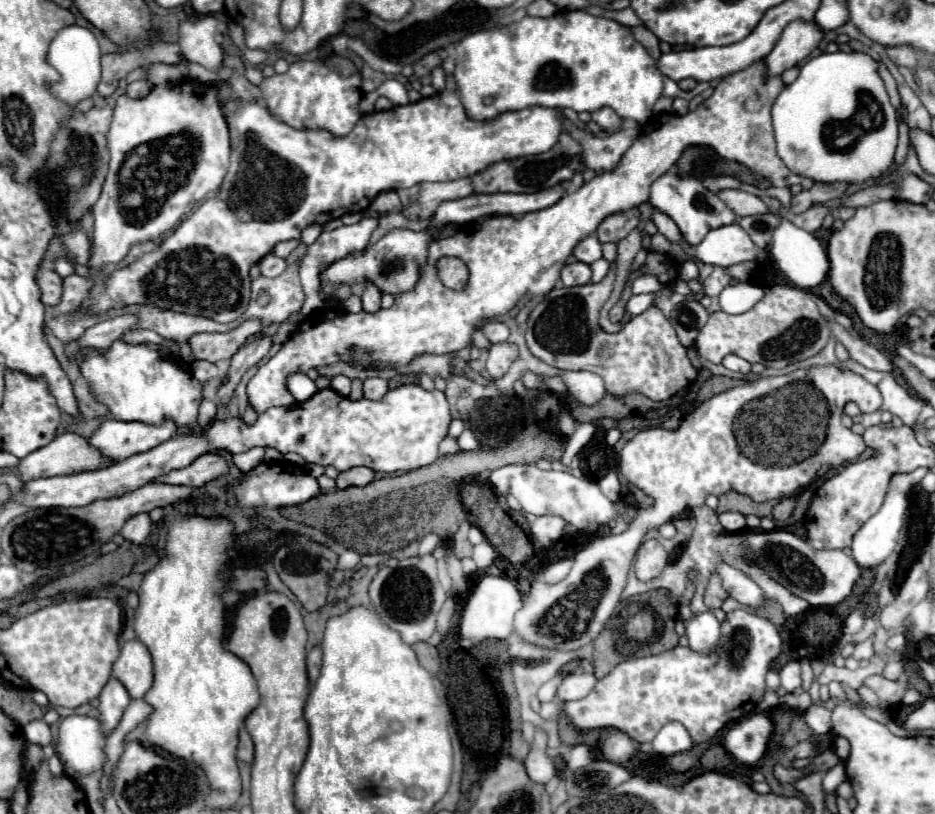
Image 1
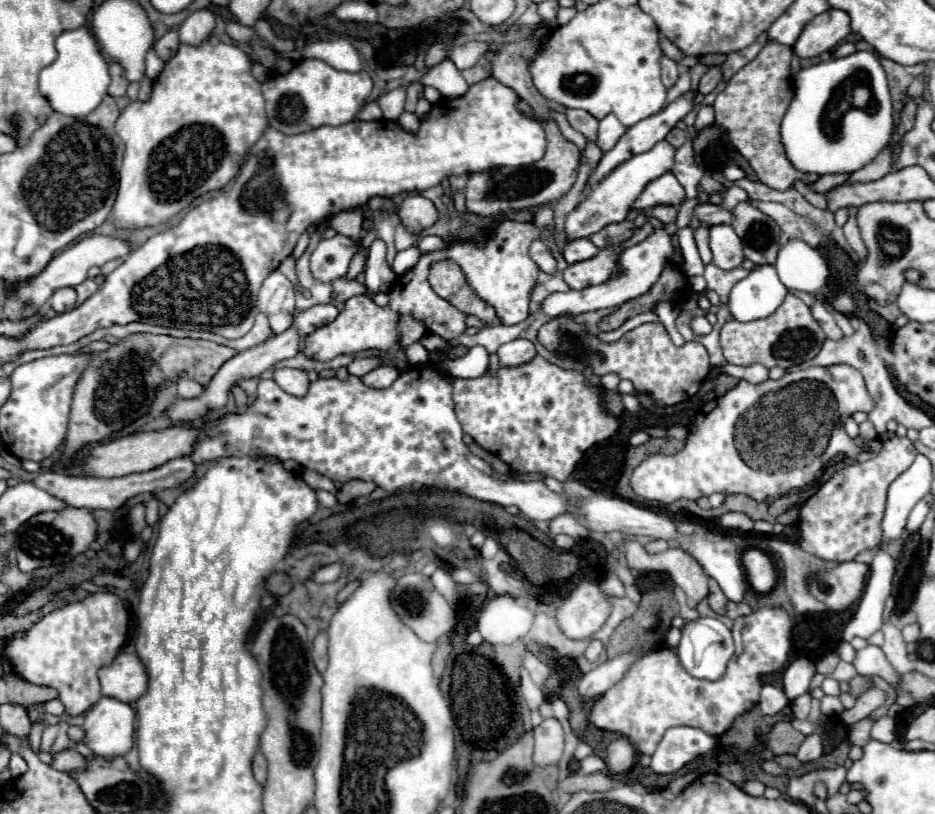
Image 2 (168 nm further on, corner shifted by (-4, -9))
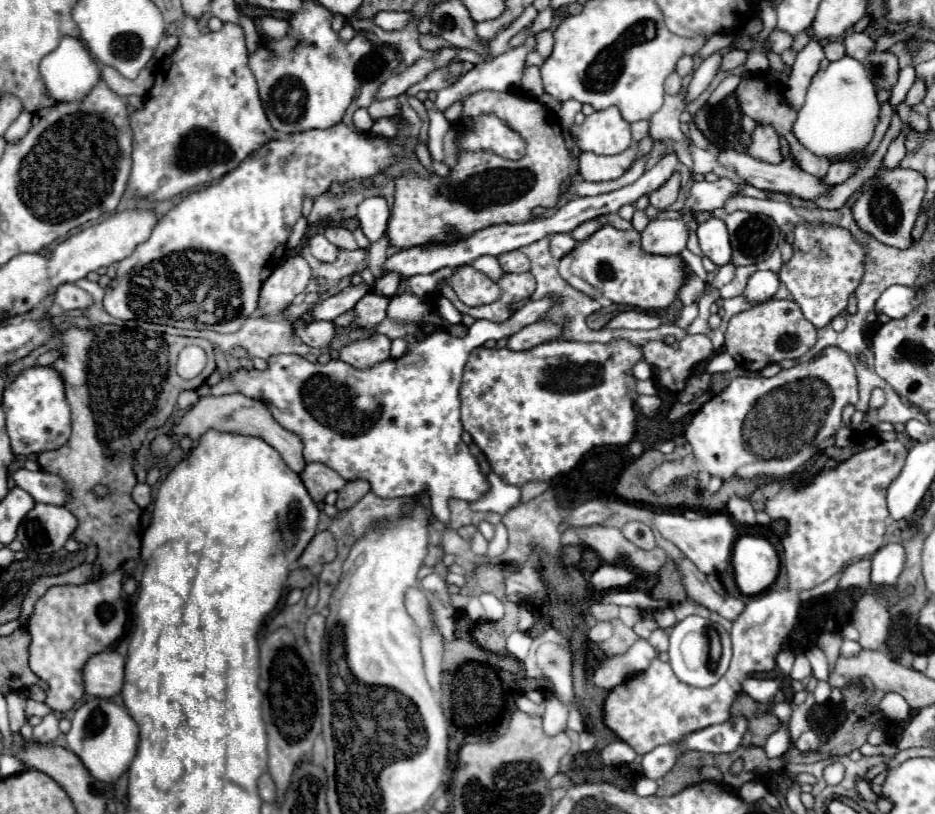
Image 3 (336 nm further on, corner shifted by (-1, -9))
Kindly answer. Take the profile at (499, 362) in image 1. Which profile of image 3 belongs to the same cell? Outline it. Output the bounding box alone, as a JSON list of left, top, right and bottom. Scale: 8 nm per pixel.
[507,319,563,351]

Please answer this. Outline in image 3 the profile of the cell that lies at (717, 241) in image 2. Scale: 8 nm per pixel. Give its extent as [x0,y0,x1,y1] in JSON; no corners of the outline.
[697,217,731,267]

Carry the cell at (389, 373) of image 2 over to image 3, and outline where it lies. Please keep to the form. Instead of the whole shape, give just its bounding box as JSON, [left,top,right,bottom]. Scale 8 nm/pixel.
[339,333,391,369]

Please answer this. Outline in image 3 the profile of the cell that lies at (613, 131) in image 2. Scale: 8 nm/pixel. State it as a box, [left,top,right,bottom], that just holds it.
[571,107,631,155]

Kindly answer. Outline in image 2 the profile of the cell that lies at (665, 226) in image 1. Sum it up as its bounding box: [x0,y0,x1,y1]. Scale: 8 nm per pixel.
[648,205,678,225]

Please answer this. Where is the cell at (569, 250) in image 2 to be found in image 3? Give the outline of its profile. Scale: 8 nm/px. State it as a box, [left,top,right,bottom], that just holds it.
[549,233,577,259]

